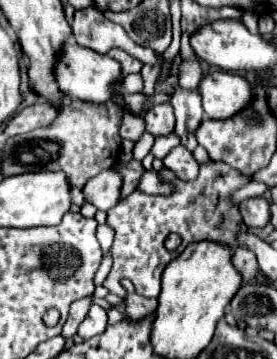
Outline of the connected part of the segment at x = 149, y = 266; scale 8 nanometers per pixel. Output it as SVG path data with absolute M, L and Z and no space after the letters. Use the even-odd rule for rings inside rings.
M213 160L201 164L197 180L191 182L177 180L177 176L167 168L159 172L159 178L165 182L175 182L175 192L171 192L169 196L133 192L117 206L107 210L107 224L115 230L115 240L111 248L113 266L103 286L111 294L117 294L121 298L125 298L125 288L121 286L123 278L133 282L137 294L145 298L157 298L161 288L163 268L173 258L177 258L187 244L197 240L213 240L219 244L235 246L239 234L241 214L239 214L239 204L233 202L233 192L249 184L251 178L241 176L241 172L229 168L229 164L217 164ZM171 232L177 232L181 236L181 246L173 252L169 252L163 244Z

